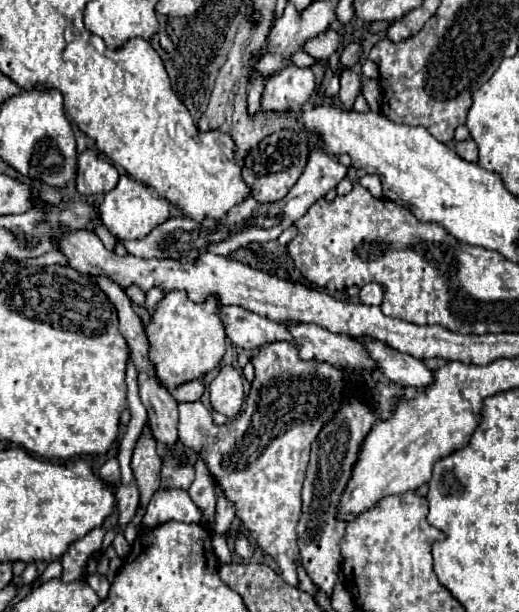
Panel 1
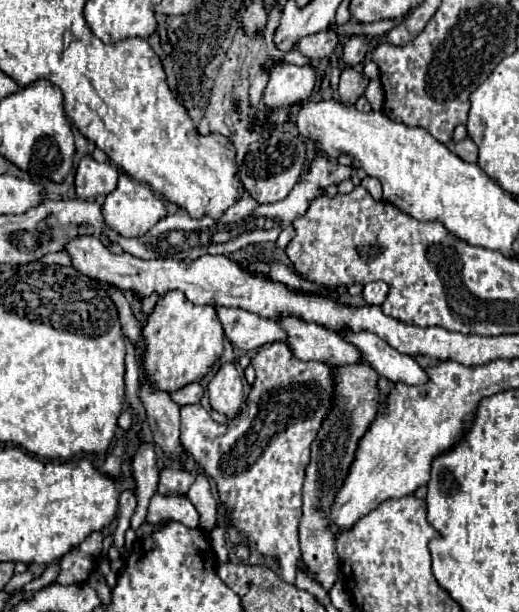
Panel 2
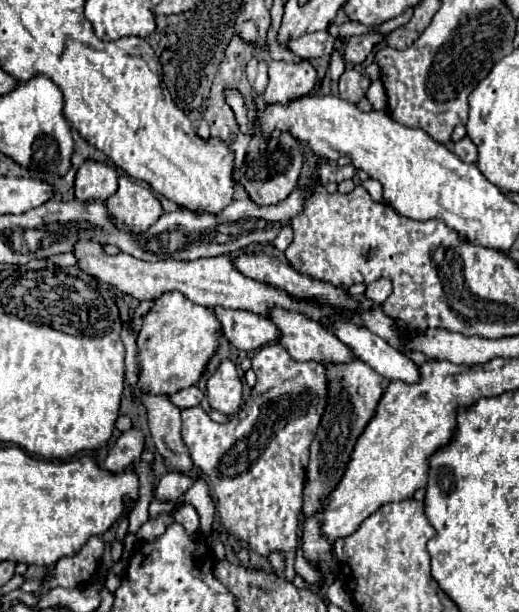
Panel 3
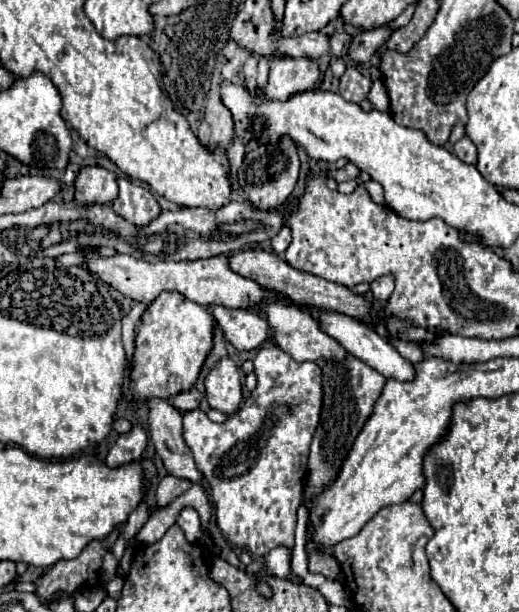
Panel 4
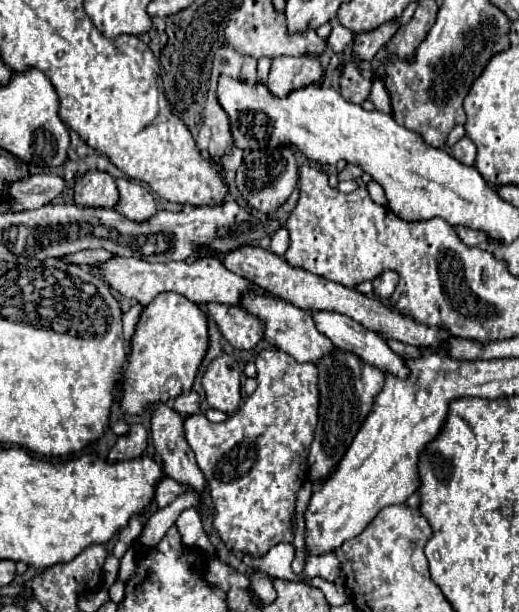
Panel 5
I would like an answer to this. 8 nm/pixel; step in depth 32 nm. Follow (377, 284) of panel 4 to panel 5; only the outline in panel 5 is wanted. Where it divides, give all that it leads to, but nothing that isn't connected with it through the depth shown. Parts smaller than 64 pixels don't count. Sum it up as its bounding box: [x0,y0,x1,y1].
[374,270,398,300]

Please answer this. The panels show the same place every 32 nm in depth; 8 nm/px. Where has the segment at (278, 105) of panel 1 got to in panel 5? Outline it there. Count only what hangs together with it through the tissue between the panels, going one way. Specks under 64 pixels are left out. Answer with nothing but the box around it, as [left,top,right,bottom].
[266,56,322,96]

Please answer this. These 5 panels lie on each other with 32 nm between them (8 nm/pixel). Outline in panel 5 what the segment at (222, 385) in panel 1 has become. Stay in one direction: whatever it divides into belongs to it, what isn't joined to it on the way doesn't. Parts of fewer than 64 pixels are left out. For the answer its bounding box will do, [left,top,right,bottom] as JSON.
[202,354,242,414]

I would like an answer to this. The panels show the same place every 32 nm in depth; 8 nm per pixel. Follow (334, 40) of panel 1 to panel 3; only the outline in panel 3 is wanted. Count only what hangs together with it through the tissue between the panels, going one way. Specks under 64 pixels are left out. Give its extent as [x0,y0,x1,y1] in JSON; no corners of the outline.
[286,32,334,60]

